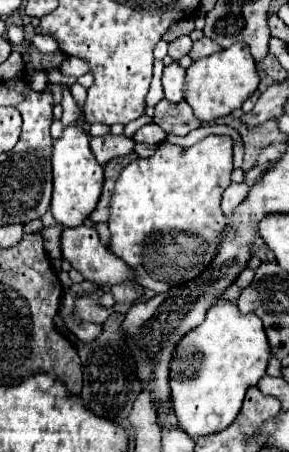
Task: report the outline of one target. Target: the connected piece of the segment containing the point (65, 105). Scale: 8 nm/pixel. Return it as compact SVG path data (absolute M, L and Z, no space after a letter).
M60 85L62 87L62 125L70 125L76 117L78 117L78 107L76 107L76 101L72 99L72 95L70 95L70 91L68 91L68 87L66 85Z

